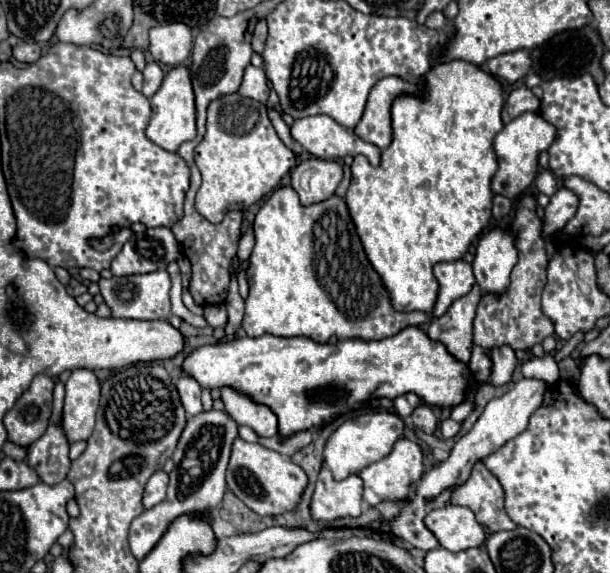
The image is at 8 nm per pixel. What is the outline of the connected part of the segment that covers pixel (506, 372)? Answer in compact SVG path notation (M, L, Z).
M497 346L497 348L491 348L487 352L487 356L491 358L491 384L493 386L507 384L513 376L515 366L517 366L517 358L515 358L513 348Z

